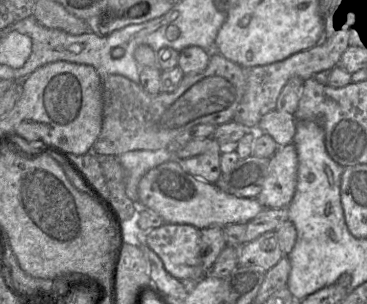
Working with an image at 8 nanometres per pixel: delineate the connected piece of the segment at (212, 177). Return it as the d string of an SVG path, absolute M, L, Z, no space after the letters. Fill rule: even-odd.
M213 137L211 138L212 141L208 144L207 151L179 161L183 169L189 174L208 183L215 184L222 173L220 166L221 152L219 142Z

